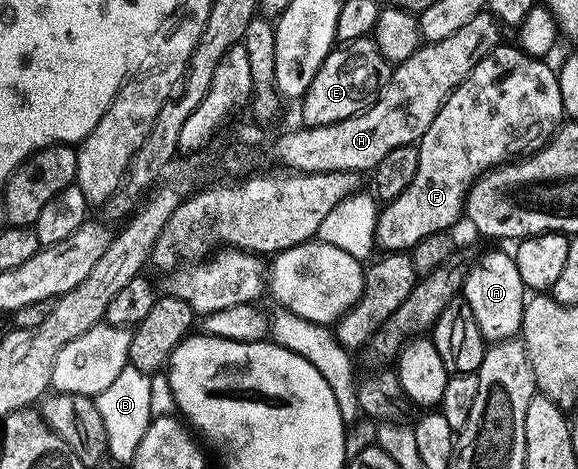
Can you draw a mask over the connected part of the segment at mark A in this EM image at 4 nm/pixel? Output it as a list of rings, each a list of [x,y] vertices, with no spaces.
[[[491,250],[483,254],[471,270],[466,271],[461,296],[473,308],[473,316],[477,316],[477,324],[488,343],[506,342],[514,339],[523,329],[523,303],[525,287],[521,280],[521,272],[517,272],[517,264],[510,253],[503,250]]]

